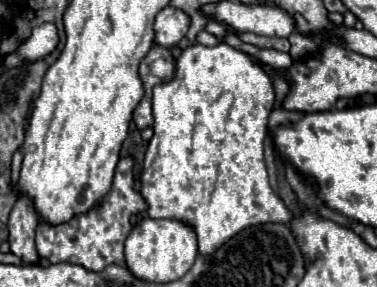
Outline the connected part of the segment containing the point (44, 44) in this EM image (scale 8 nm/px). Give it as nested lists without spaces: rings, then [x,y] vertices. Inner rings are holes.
[[[42,24],[32,30],[32,36],[18,48],[20,56],[28,56],[28,60],[40,60],[48,56],[58,44],[58,32],[54,24]]]

